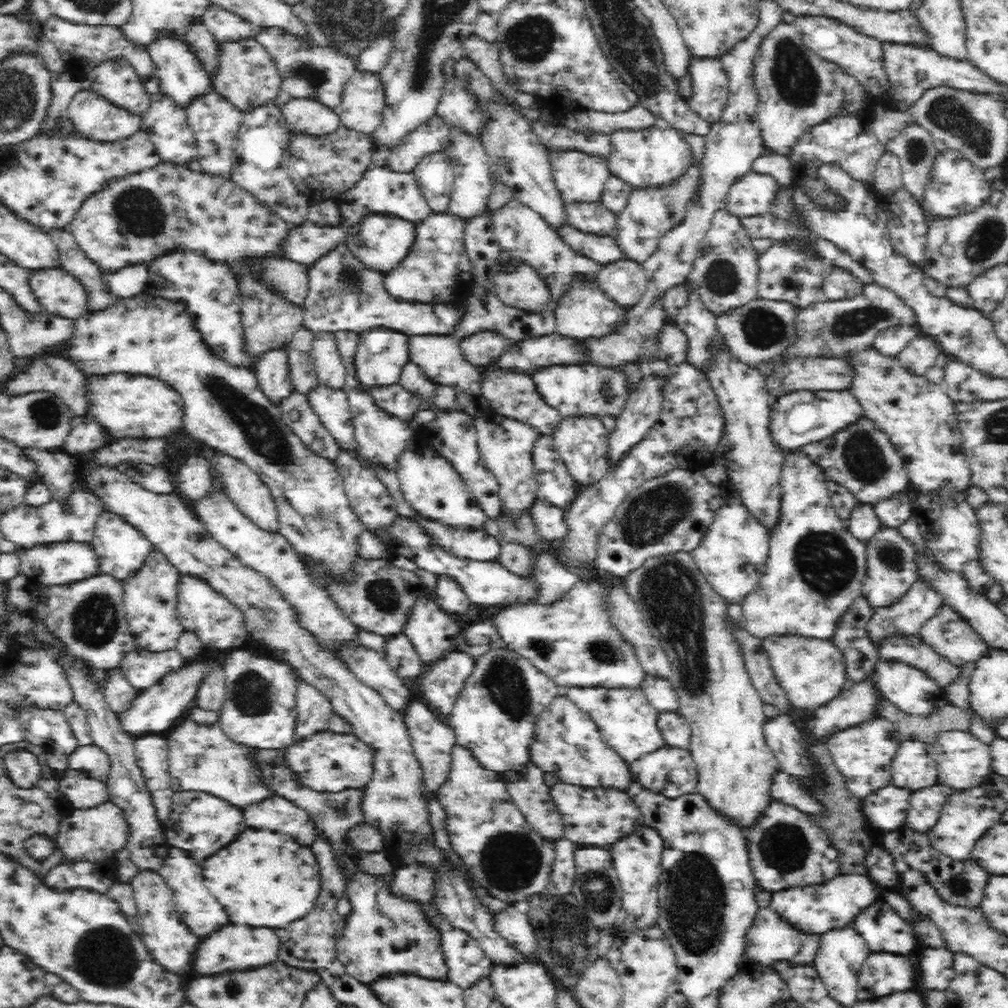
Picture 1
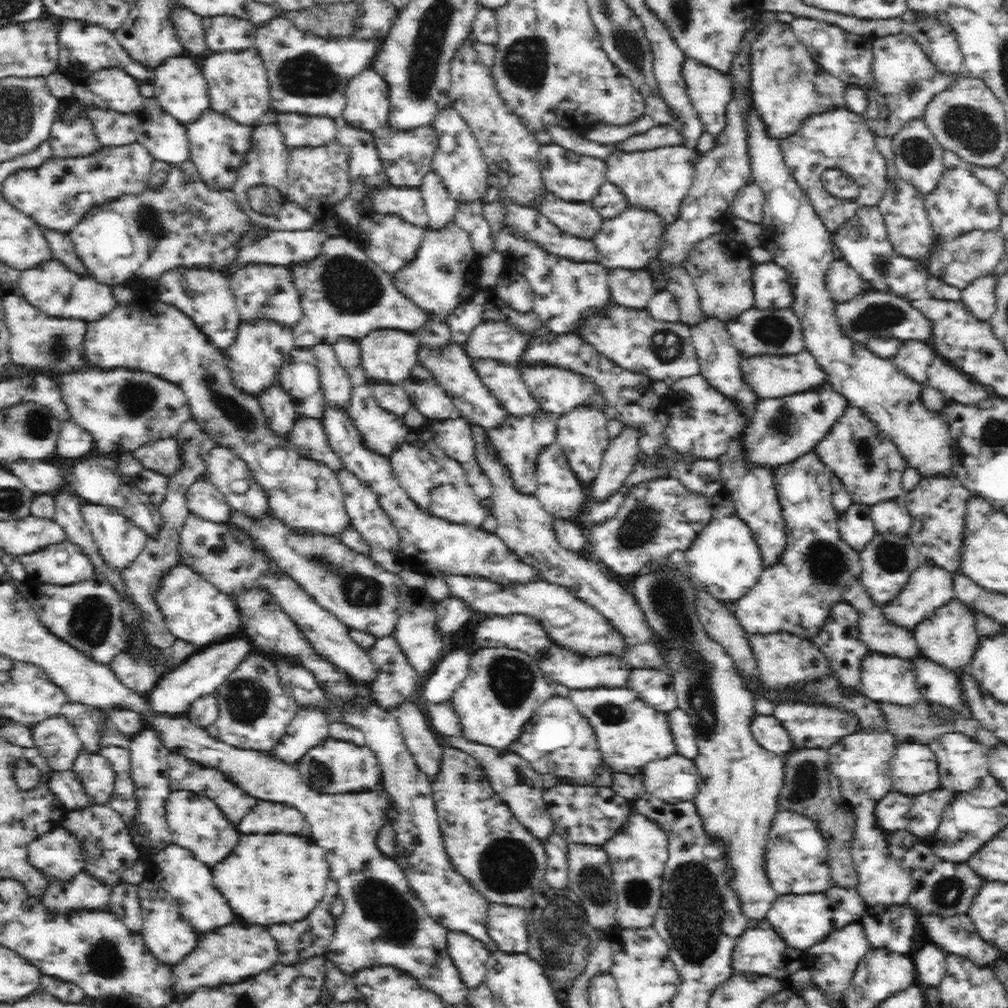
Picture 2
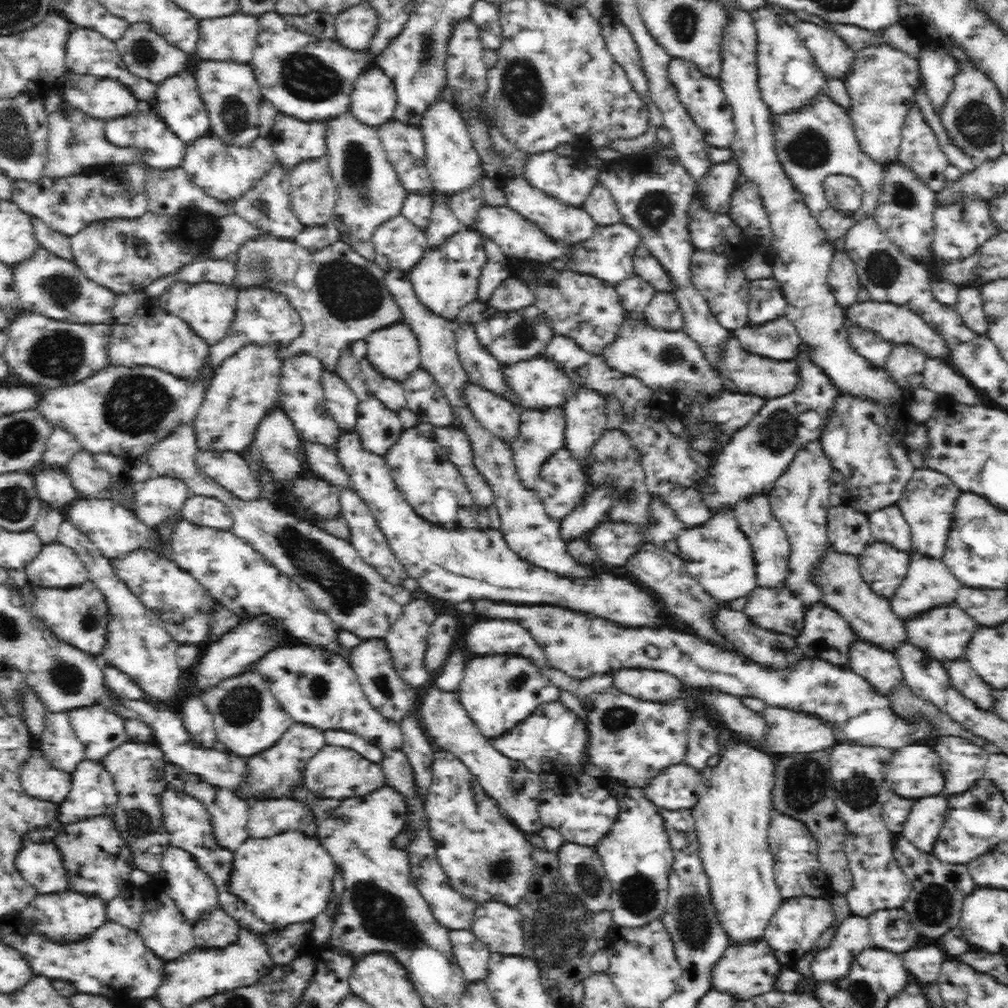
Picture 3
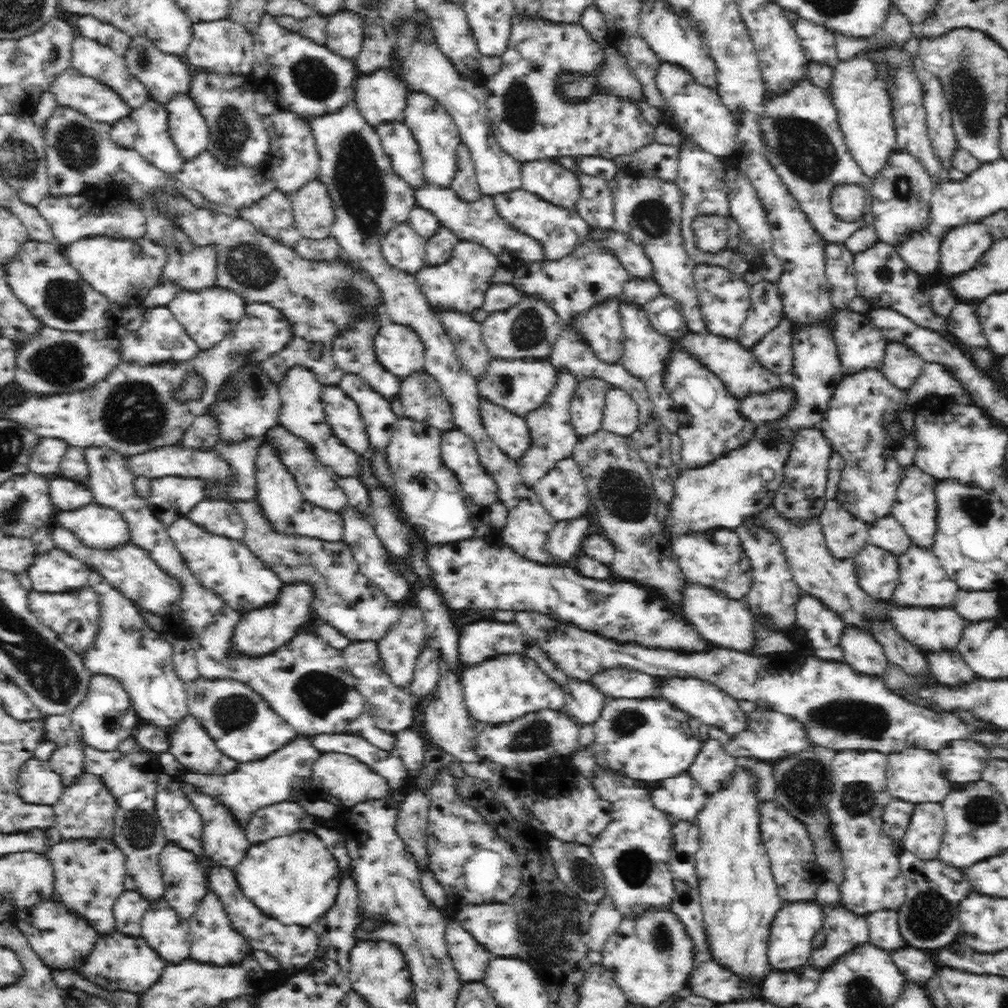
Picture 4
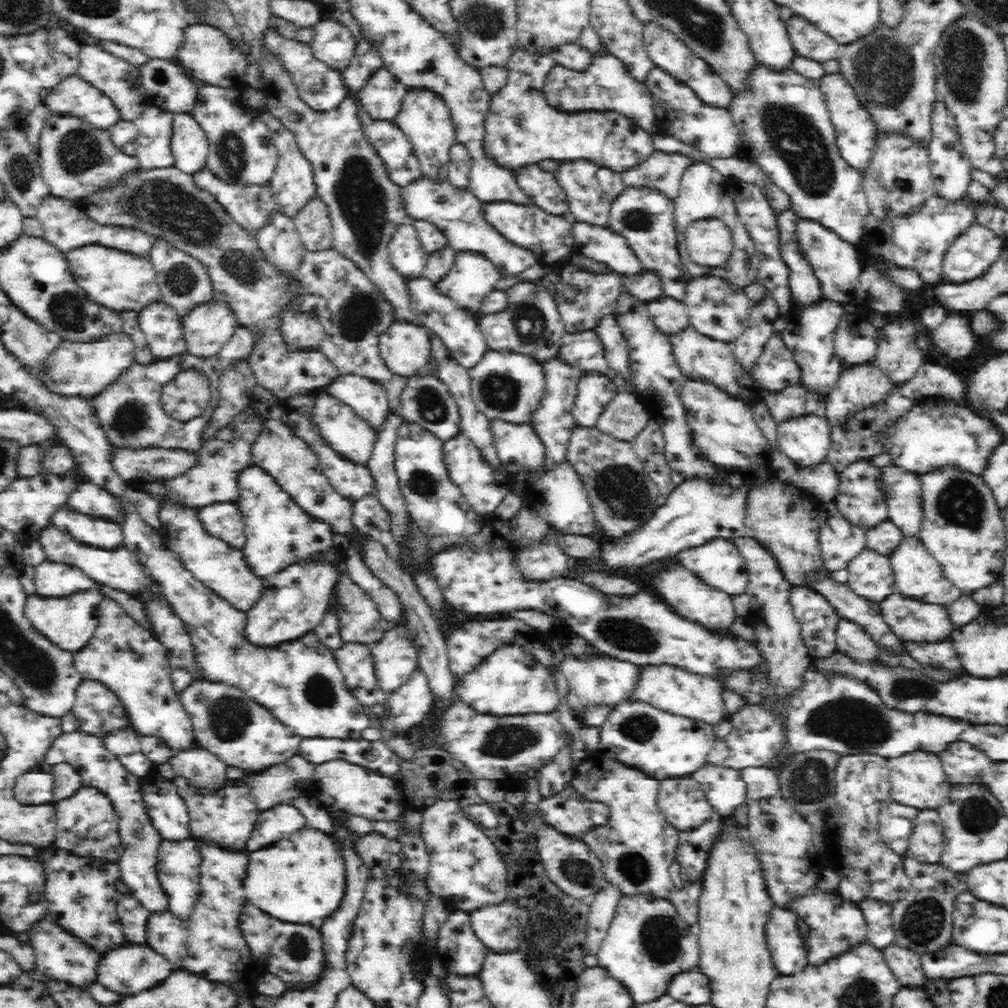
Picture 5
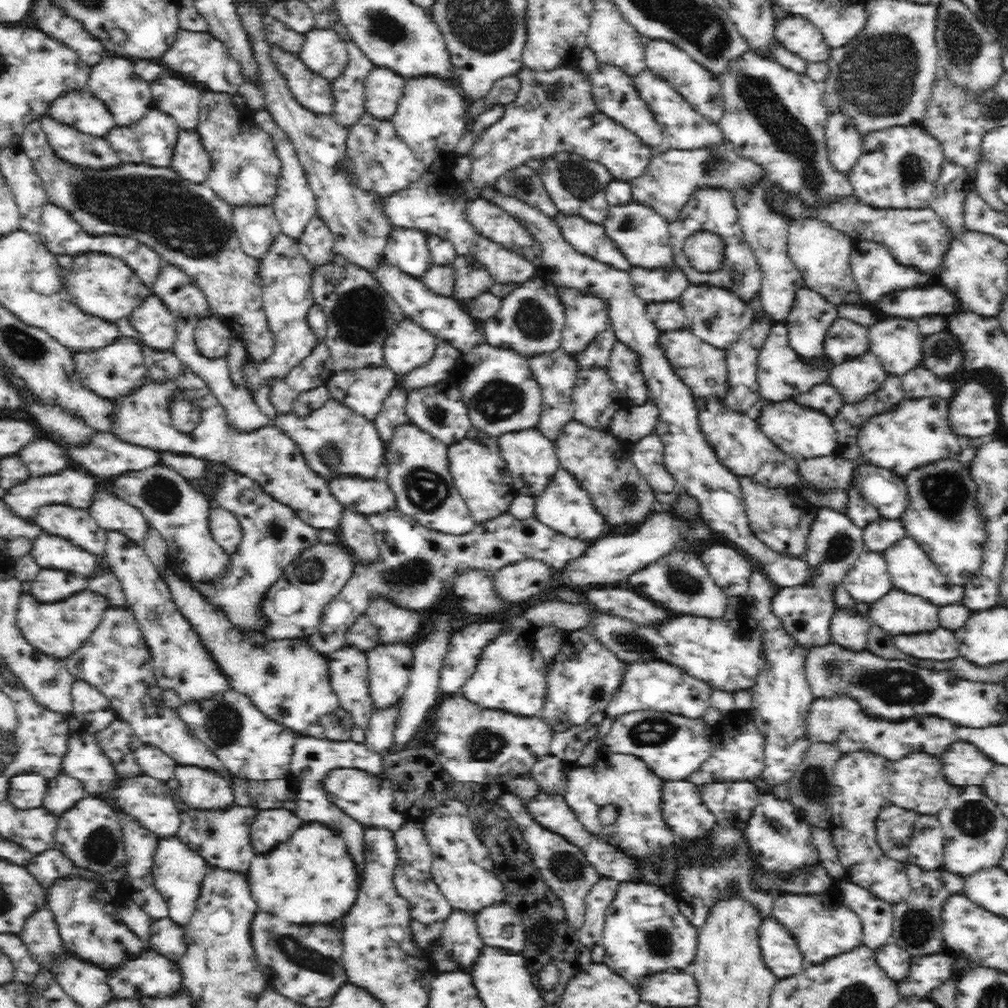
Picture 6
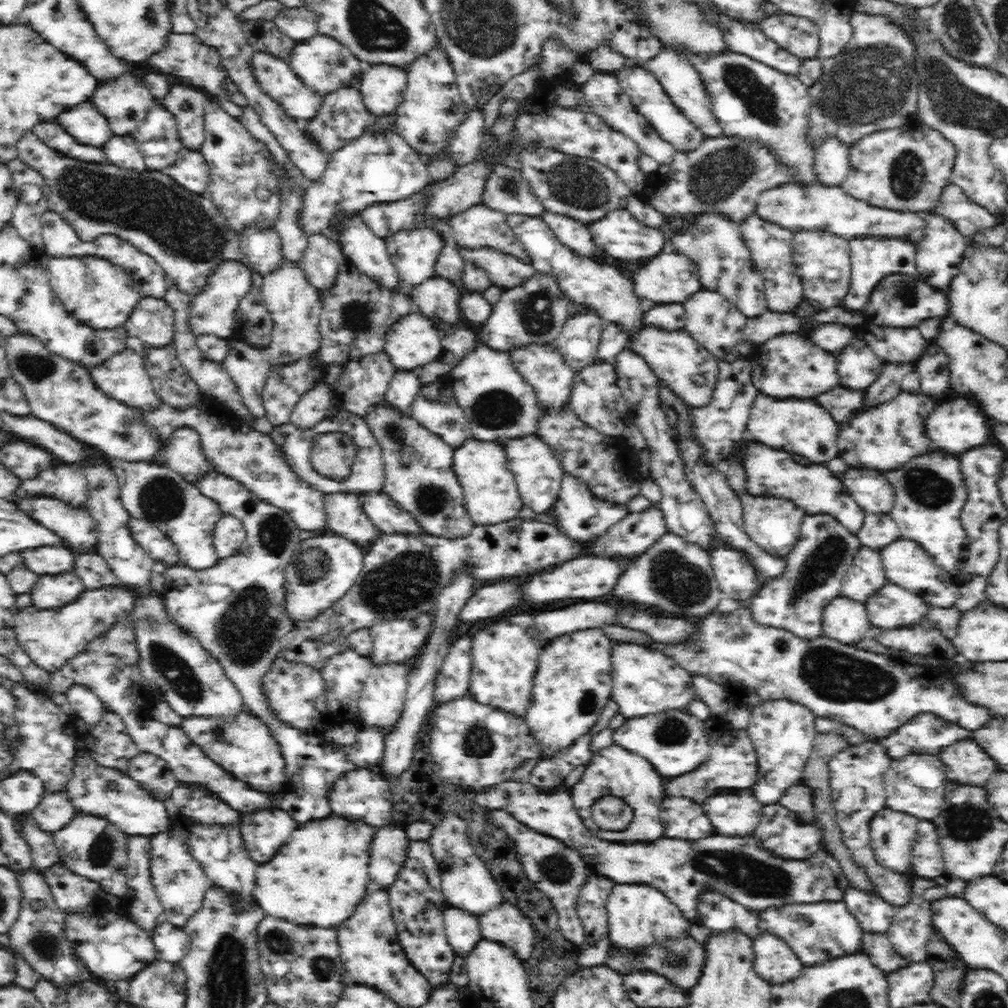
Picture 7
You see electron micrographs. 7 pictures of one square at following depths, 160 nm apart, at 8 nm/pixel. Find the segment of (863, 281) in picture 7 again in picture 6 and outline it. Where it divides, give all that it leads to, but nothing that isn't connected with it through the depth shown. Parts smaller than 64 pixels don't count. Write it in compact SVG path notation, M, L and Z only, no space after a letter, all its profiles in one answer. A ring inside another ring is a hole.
M859 238L855 240L855 249L852 250L851 271L860 289L859 303L868 306L872 306L884 294L924 286L930 278L933 278L912 266L898 264L882 243Z

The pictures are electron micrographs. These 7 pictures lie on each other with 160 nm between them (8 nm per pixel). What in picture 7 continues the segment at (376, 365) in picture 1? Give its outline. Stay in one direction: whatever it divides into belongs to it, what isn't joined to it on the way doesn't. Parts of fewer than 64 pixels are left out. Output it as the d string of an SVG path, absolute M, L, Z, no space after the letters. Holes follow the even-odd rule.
M415 311L391 326L383 352L398 371L415 371L440 356L441 337L433 321Z

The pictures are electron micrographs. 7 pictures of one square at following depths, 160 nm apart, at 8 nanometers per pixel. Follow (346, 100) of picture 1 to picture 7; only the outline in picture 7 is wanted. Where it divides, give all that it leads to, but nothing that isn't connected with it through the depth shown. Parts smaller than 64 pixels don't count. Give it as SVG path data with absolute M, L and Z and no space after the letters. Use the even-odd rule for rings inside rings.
M372 65L361 74L360 81L364 105L372 115L395 115L407 88L407 70Z

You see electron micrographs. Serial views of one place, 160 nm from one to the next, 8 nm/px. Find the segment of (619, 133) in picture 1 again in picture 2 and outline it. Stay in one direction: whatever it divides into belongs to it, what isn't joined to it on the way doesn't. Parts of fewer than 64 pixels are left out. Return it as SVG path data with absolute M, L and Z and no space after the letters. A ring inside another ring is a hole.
M614 144L605 158L607 183L619 186L628 197L628 204L657 210L664 217L664 223L670 224L677 219L681 200L694 182L695 165L700 155L696 148L688 145L627 151Z

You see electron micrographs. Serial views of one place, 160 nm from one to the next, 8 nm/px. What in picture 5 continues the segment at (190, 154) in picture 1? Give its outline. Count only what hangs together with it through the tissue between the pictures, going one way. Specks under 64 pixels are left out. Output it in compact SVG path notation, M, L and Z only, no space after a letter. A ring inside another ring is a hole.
M148 103L144 112L133 120L137 128L136 142L141 169L175 167L171 151L173 113Z

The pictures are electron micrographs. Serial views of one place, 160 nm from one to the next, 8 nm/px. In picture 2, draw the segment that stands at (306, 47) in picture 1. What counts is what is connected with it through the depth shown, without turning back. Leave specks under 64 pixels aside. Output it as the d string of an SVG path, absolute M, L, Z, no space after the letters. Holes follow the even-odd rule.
M285 16L274 18L261 25L256 30L255 48L264 60L269 77L272 96L271 109L282 113L324 115L339 121L346 106L344 90L346 90L348 81L371 67L382 42L383 40L379 38L358 39L356 36L338 37L338 40L316 37L310 32L298 30L294 23Z

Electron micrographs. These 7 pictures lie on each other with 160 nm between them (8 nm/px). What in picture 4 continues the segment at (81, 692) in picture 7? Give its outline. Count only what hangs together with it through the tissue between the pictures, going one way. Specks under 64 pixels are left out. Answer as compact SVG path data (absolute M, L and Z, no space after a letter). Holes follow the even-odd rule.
M92 674L86 698L80 706L71 710L69 718L78 738L85 746L102 752L118 749L124 740L132 737L135 728L140 724L130 693L118 679L105 674Z

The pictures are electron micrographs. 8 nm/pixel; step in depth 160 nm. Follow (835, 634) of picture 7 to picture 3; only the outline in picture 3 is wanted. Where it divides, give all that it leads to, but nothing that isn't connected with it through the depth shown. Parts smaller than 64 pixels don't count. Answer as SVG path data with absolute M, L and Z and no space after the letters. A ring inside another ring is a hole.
M858 640L851 648L848 668L863 676L878 694L889 695L905 684L900 661L894 653Z

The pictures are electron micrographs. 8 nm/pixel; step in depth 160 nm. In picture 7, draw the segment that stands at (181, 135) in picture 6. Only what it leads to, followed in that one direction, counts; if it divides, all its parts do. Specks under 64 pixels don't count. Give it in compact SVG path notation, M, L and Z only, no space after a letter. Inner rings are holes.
M183 146L176 157L176 162L164 168L163 174L168 174L177 184L193 193L204 194L210 183L210 166L201 149Z

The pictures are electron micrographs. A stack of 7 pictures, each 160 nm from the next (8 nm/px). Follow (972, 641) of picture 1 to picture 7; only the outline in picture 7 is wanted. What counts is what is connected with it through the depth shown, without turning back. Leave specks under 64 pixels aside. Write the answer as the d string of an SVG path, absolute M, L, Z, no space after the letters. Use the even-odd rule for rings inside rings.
M888 582L865 602L868 620L876 628L894 630L926 619L930 605L913 591Z

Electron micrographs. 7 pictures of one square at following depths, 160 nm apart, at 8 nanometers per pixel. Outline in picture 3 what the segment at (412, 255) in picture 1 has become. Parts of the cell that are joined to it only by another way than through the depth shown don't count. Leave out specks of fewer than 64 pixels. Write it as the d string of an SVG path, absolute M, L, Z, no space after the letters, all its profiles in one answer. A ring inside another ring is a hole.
M462 228L441 245L424 250L423 257L408 271L410 282L425 309L442 319L454 320L464 306L477 300L478 279L485 260L482 235L478 230Z

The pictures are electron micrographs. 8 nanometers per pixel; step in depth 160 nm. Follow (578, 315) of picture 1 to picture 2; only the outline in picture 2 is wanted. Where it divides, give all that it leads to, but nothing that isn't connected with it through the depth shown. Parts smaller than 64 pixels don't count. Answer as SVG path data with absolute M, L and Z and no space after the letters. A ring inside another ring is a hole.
M610 300L599 309L592 309L590 314L581 314L580 322L573 327L573 332L618 365L632 369L633 372L647 374L651 381L664 382L668 388L678 377L699 373L690 327L682 323L655 320L649 316L647 309L631 309Z

